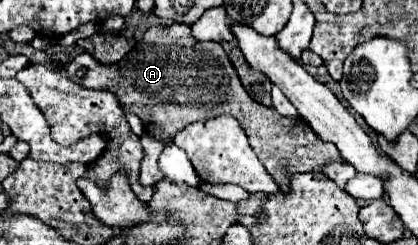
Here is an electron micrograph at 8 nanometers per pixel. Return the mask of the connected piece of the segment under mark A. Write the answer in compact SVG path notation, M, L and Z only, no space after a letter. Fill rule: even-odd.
M186 23L148 29L144 39L120 63L90 65L80 85L112 91L122 105L142 119L144 129L164 145L172 143L172 137L190 123L218 115L236 117L250 139L250 147L284 193L290 191L292 175L308 171L324 173L322 169L328 163L342 159L336 145L322 141L302 117L284 117L272 107L254 101L242 87L222 45L194 39Z

